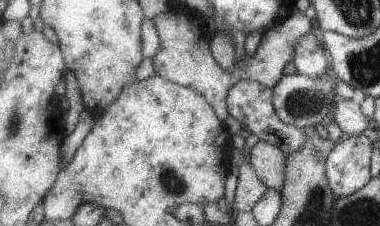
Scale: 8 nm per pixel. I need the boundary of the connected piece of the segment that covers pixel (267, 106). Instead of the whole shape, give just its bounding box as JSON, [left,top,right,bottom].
[228,79,306,154]

